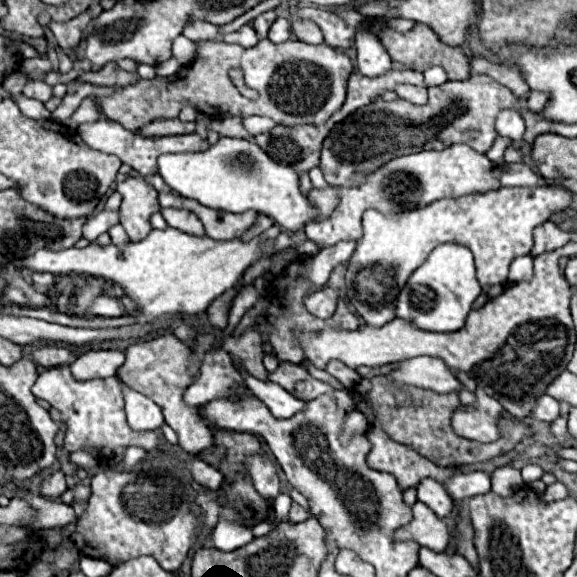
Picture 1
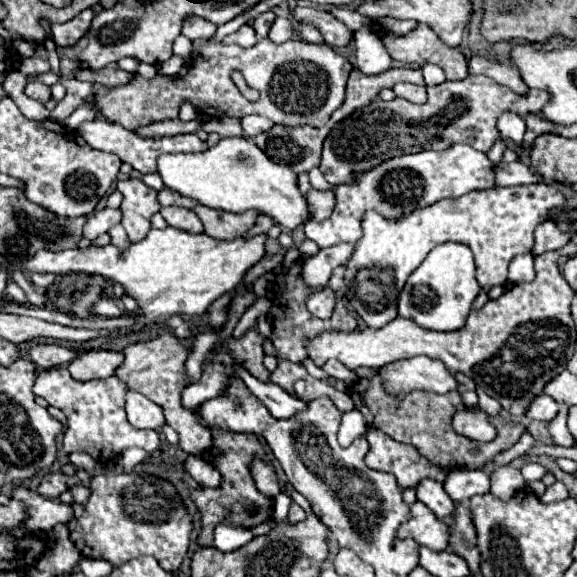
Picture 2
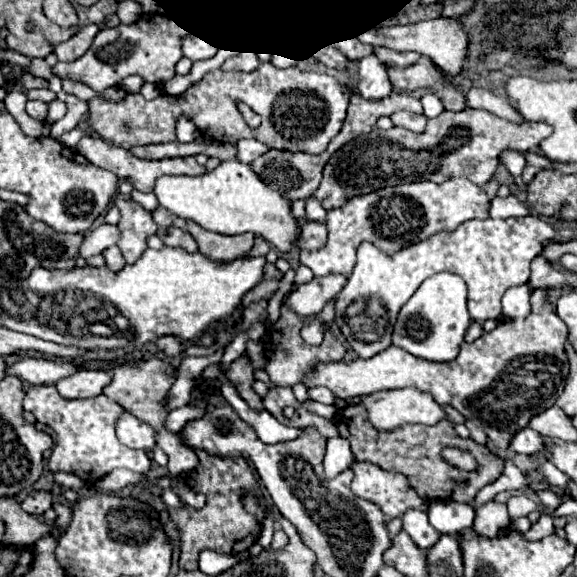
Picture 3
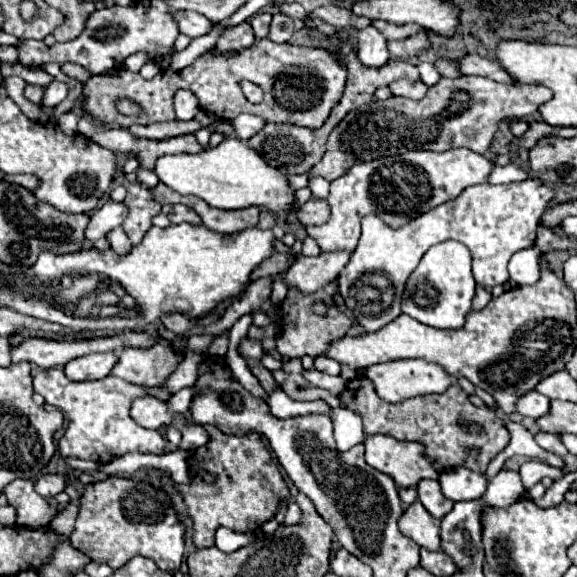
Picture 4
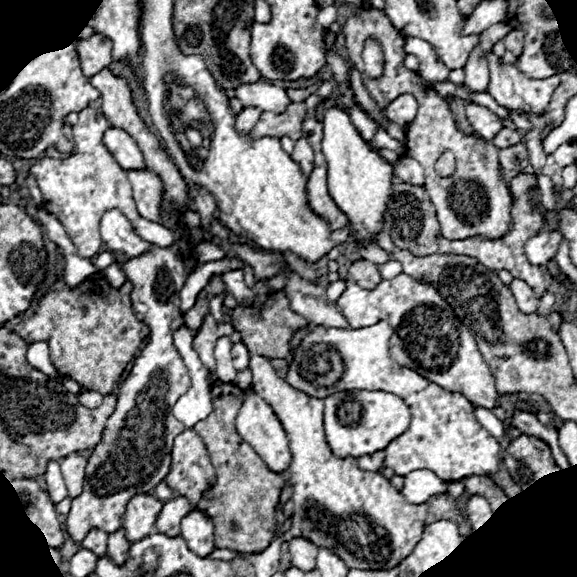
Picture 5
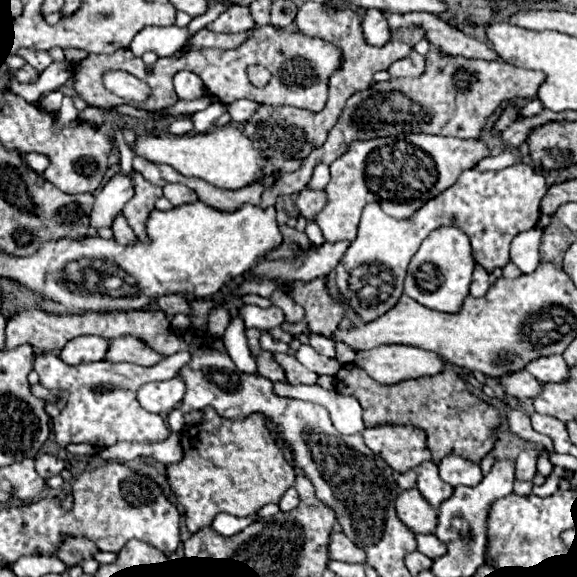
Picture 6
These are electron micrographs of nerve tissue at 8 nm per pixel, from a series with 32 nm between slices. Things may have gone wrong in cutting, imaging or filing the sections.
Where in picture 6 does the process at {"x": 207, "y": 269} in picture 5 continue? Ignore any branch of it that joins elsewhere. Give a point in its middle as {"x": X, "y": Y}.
{"x": 234, "y": 339}

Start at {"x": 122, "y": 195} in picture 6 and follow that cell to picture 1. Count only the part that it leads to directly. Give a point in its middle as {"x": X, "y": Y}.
{"x": 99, "y": 225}

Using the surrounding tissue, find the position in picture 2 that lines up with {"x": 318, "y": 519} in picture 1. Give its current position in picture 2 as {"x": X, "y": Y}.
{"x": 318, "y": 519}

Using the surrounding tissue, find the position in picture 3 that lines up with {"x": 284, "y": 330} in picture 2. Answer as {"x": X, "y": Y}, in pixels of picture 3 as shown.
{"x": 276, "y": 356}

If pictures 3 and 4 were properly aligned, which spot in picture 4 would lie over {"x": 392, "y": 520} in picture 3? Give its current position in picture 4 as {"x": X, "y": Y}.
{"x": 406, "y": 490}

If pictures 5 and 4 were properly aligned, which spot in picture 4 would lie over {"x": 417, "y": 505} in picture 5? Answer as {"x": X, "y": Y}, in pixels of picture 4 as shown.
{"x": 540, "y": 279}

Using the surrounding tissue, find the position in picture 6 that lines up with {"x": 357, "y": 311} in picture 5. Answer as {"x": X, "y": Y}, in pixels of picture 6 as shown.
{"x": 342, "y": 223}

